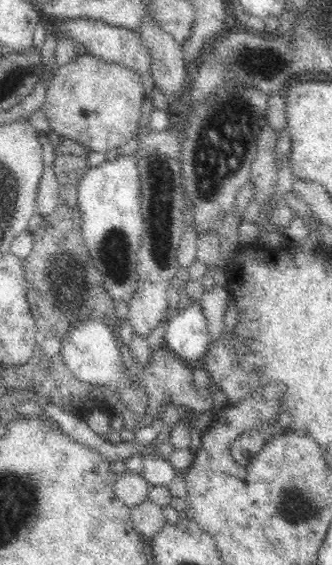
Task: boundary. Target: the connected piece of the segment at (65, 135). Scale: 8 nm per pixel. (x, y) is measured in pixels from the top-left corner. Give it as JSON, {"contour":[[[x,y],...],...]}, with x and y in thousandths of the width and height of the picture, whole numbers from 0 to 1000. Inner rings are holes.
{"contour":[[[286,97],[244,99],[220,110],[175,119],[166,136],[136,158],[136,179],[120,193],[136,200],[151,232],[172,235],[196,250],[223,250],[265,271],[316,271],[364,260],[410,234],[425,214],[425,195],[440,166],[428,140],[398,126],[383,126],[358,112],[307,108]]]}

